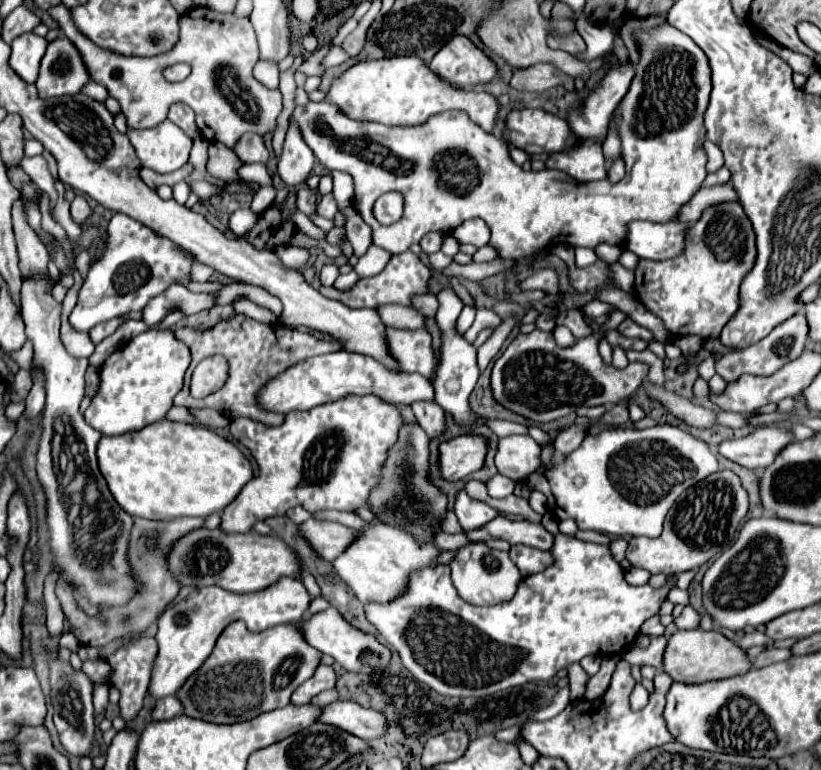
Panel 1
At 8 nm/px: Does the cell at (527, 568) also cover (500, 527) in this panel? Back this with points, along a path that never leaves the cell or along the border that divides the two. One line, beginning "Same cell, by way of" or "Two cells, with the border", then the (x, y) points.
Two cells, with the border (511, 546), (524, 545), (530, 548), (537, 548), (538, 550), (552, 551)

